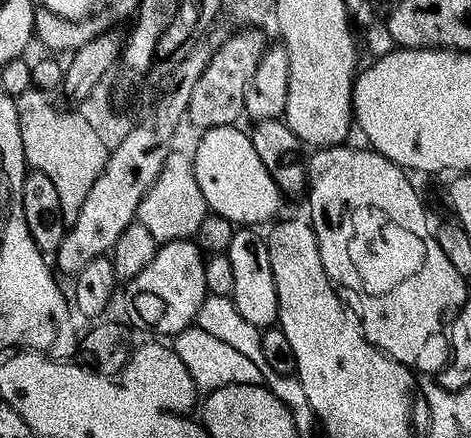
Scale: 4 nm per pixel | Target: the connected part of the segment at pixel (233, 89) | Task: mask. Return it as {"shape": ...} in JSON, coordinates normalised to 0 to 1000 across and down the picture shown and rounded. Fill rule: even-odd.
{"shape":[[[533,57],[480,84],[444,128],[444,144],[431,158],[414,203],[406,203],[406,231],[397,256],[399,279],[410,279],[420,295],[501,283],[518,260],[518,217],[546,148],[571,103],[556,64]]]}

